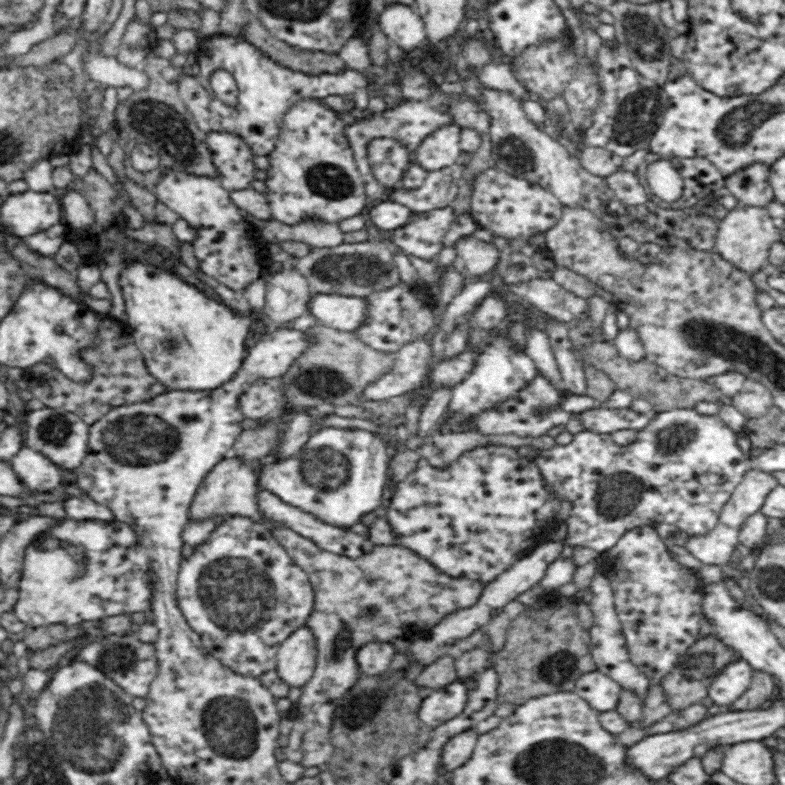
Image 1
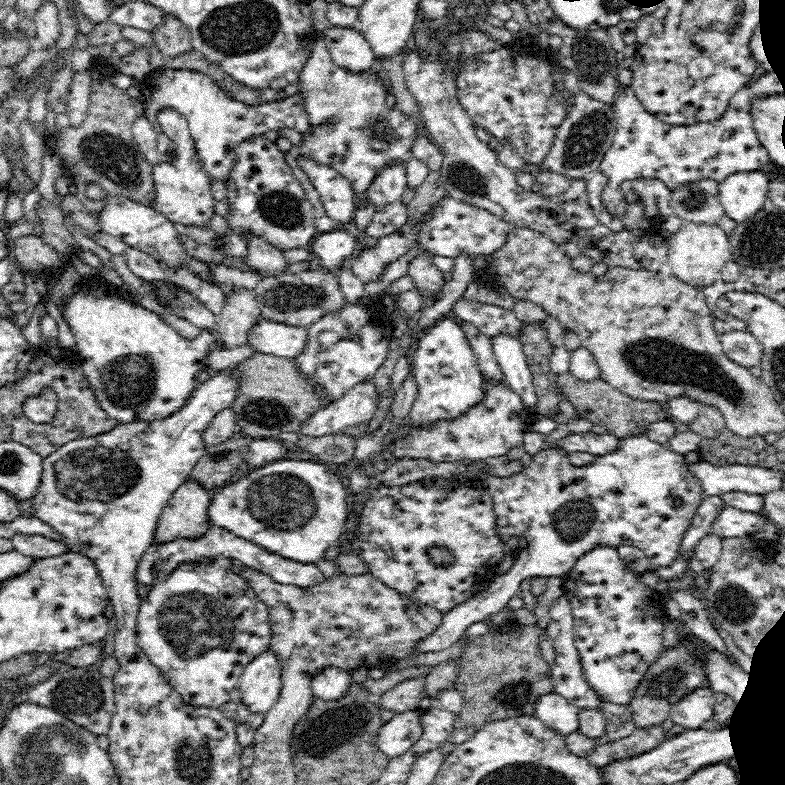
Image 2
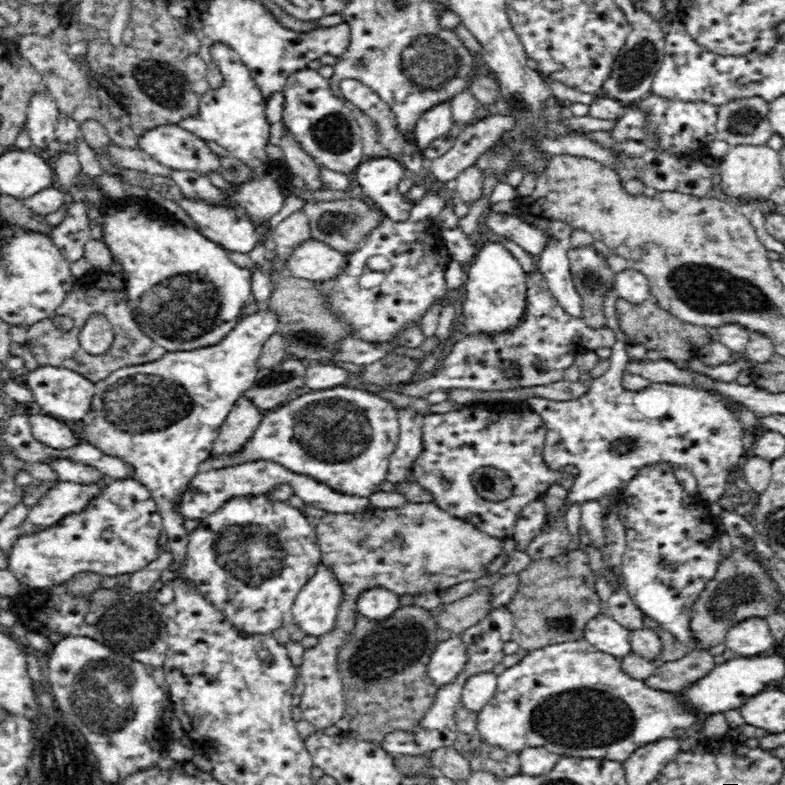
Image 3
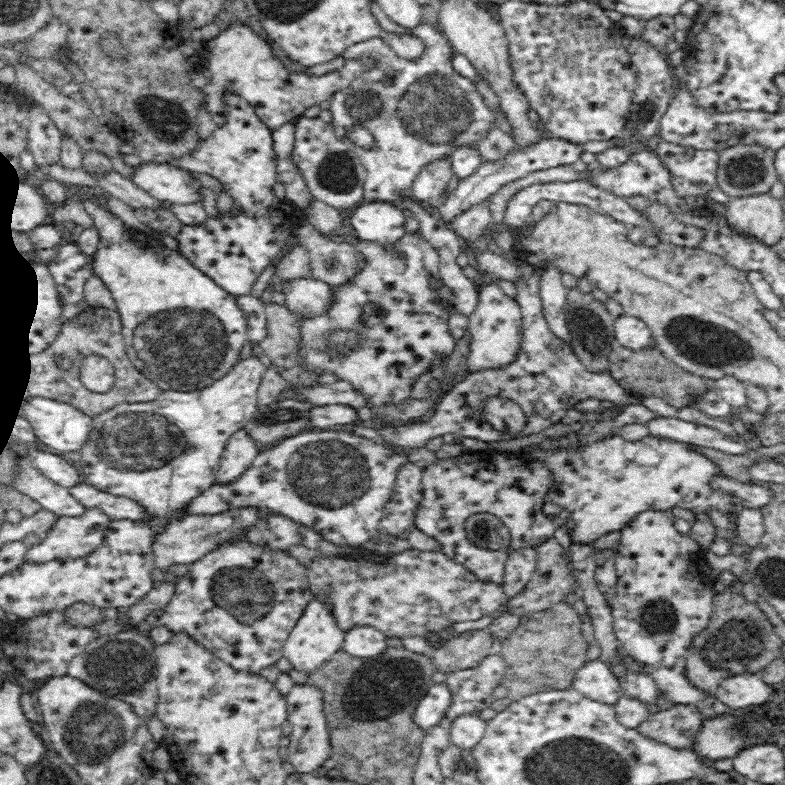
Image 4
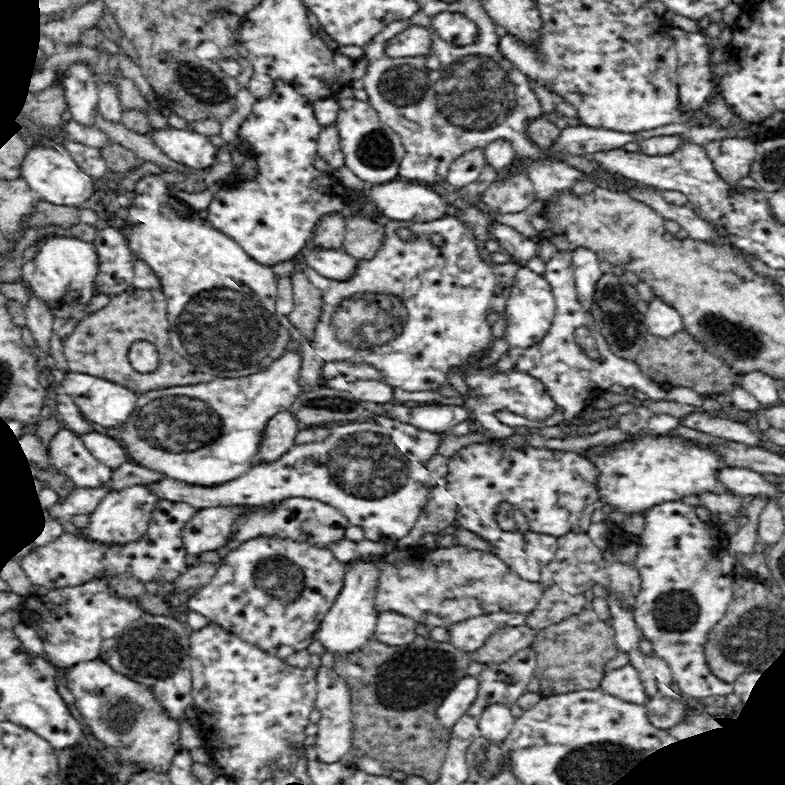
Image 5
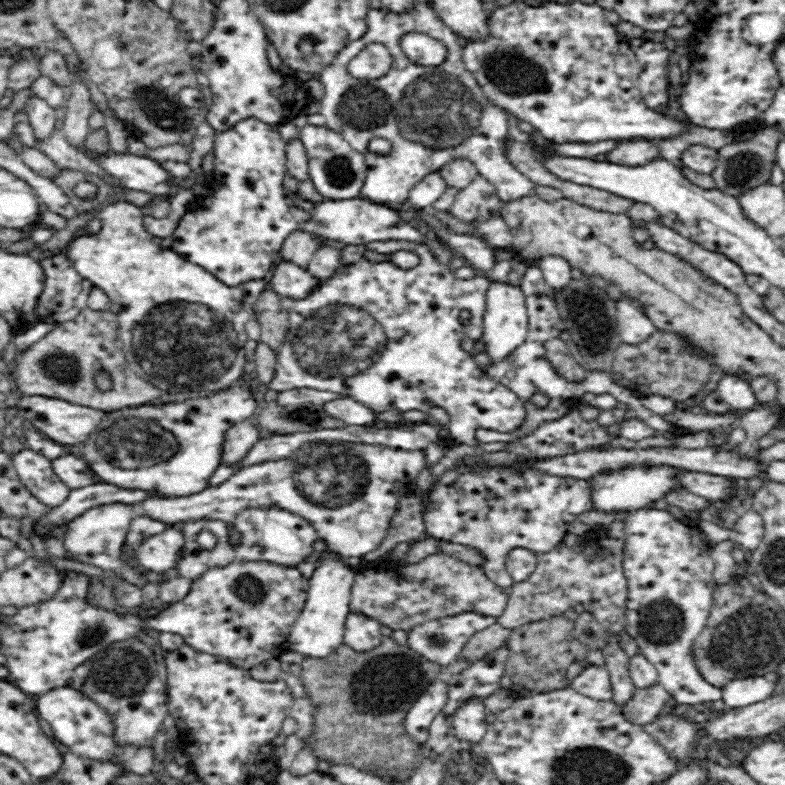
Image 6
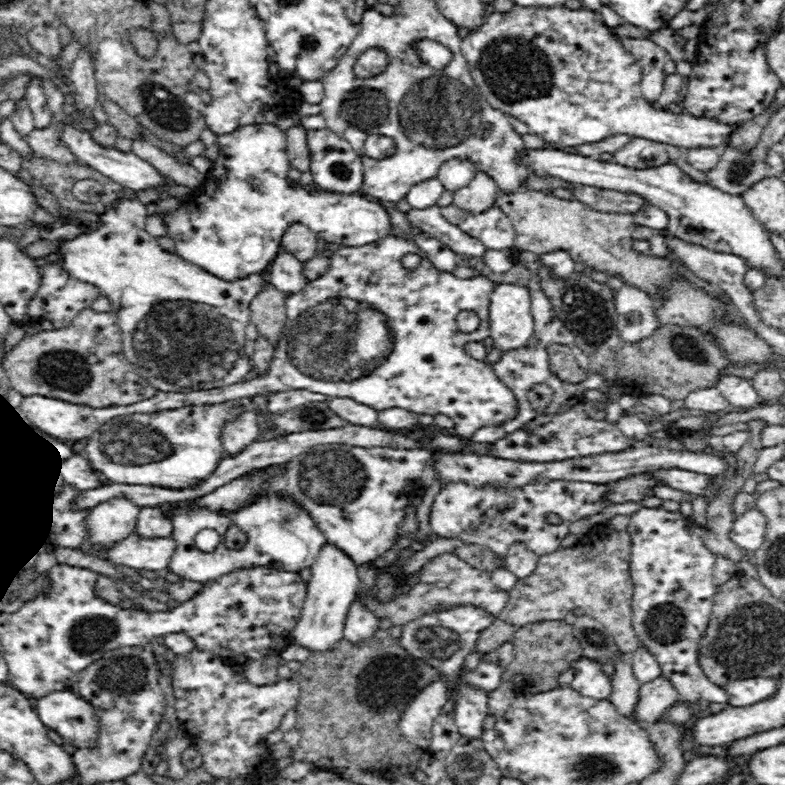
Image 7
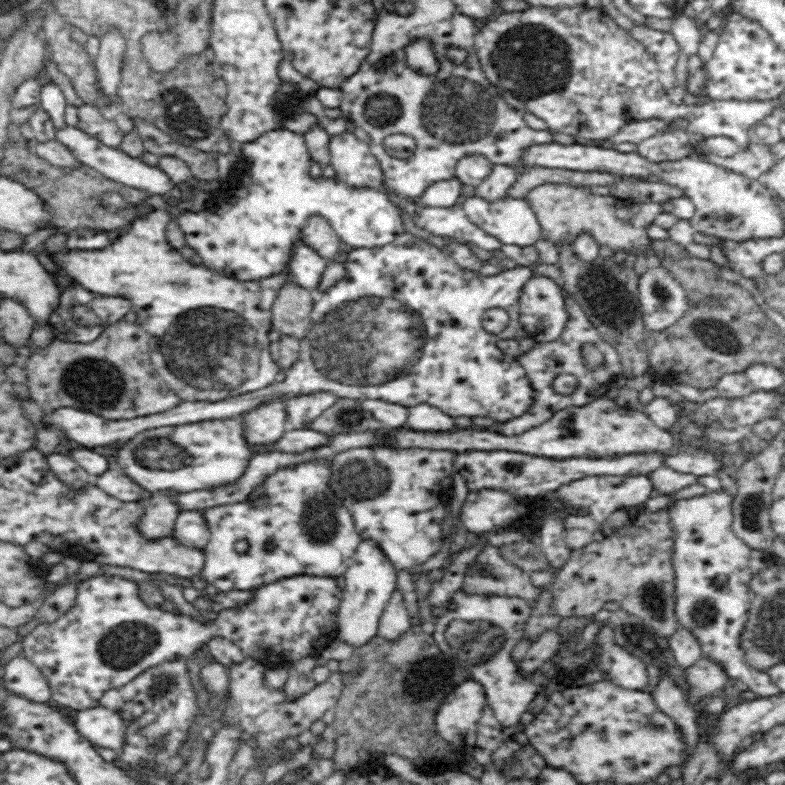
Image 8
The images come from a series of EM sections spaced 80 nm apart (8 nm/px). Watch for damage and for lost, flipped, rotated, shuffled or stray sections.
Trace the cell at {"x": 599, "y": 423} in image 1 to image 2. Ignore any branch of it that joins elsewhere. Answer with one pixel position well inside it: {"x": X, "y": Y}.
{"x": 601, "y": 445}

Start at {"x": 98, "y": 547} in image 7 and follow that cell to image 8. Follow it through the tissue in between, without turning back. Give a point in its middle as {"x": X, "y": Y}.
{"x": 161, "y": 512}

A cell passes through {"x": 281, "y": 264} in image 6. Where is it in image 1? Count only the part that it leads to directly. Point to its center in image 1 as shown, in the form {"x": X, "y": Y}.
{"x": 347, "y": 313}

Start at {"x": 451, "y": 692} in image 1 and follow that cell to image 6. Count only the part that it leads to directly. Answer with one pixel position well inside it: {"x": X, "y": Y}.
{"x": 430, "y": 704}

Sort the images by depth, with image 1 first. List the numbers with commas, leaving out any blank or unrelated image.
1, 2, 3, 4, 5, 6, 7, 8

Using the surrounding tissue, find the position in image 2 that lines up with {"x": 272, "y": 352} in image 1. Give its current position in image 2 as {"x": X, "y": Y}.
{"x": 225, "y": 384}

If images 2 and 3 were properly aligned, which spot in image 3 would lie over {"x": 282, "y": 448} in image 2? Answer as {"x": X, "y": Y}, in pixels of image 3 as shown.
{"x": 332, "y": 375}

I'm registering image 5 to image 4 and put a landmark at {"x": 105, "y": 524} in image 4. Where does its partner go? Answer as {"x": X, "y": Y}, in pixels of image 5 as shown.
{"x": 142, "y": 504}

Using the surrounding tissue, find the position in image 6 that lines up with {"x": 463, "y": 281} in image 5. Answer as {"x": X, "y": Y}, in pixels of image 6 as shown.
{"x": 432, "y": 299}

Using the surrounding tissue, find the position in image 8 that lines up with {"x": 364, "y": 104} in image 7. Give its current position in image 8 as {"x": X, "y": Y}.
{"x": 381, "y": 104}

